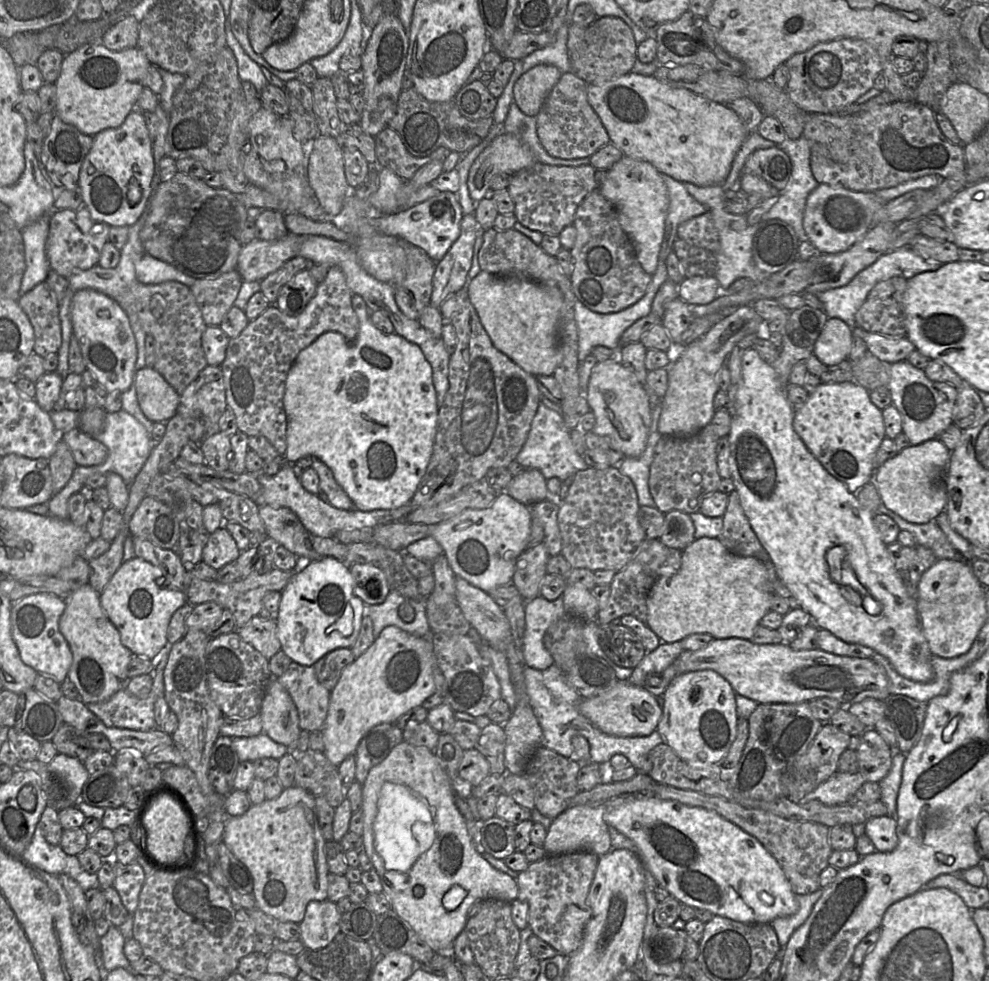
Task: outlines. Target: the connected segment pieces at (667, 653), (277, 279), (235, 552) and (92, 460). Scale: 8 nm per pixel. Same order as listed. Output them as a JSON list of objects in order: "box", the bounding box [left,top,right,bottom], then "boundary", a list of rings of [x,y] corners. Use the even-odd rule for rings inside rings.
[{"box":[632,641,683,687],"boundary":[[[681,641],[661,642],[655,650],[647,652],[643,660],[635,667],[632,682],[640,687],[659,685],[659,676],[683,651]]]},{"box":[260,256,310,305],"boundary":[[[294,256],[260,281],[260,292],[263,293],[270,305],[275,304],[281,287],[298,272],[307,269],[309,264],[310,262],[305,258]]]},{"box":[202,528,241,571],"boundary":[[[219,528],[209,535],[203,549],[202,562],[218,571],[236,561],[241,552],[231,534],[225,528]]]},{"box":[62,427,108,466],"boundary":[[[75,427],[62,435],[78,466],[100,465],[108,458],[107,447],[95,437]]]}]

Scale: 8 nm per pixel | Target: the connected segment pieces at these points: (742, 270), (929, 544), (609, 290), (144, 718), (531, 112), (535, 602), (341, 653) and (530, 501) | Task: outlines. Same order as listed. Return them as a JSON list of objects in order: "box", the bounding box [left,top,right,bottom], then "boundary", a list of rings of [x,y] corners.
[{"box":[683,182,763,289],"boundary":[[[683,182],[687,191],[700,203],[707,207],[712,215],[714,225],[718,230],[720,247],[717,253],[717,271],[715,278],[724,289],[728,288],[735,280],[749,278],[756,284],[761,283],[763,274],[757,269],[752,256],[752,244],[755,233],[759,230],[759,223],[750,225],[745,215],[733,214],[725,209],[723,195],[724,190],[720,185],[698,186],[690,182]]]},{"box":[877,497,967,561],"boundary":[[[881,497],[879,505],[877,506],[877,513],[891,517],[901,530],[910,532],[915,537],[917,544],[930,549],[937,559],[967,561],[953,547],[945,533],[939,528],[935,521],[923,524],[908,522],[889,510],[883,504]]]},{"box":[570,170,652,314],"boundary":[[[597,170],[597,189],[589,193],[579,204],[572,226],[576,229],[576,239],[570,253],[574,269],[570,276],[571,288],[575,297],[593,312],[608,314],[622,311],[640,300],[646,293],[652,275],[639,263],[635,249],[627,234],[621,228],[614,205],[598,190],[606,170]]]},{"box":[86,643,172,732],"boundary":[[[167,643],[159,655],[151,659],[154,664],[153,686],[144,699],[132,695],[125,687],[121,688],[108,700],[86,704],[102,722],[109,727],[125,728],[148,732],[155,728],[155,703],[164,695],[164,669],[172,644]]]},{"box":[513,64,561,116],"boundary":[[[541,64],[522,74],[513,87],[513,102],[528,116],[536,116],[561,72],[552,65]]]},{"box":[522,595,567,670],"boundary":[[[538,595],[526,600],[522,651],[527,666],[545,670],[555,663],[553,656],[545,647],[544,636],[548,628],[565,614],[567,613],[561,597],[548,600]]]},{"box":[313,648,355,691],"boundary":[[[338,648],[327,653],[313,665],[317,680],[332,691],[339,682],[344,668],[355,659],[350,648]]]},{"box":[505,468,561,508],"boundary":[[[527,468],[522,473],[514,476],[505,491],[529,508],[544,499],[561,504],[559,494],[551,493],[548,490],[547,479],[538,469]]]}]

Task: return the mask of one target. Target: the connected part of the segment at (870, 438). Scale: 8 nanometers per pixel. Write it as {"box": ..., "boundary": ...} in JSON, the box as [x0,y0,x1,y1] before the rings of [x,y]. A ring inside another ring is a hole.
{"box":[793,381,886,493],"boundary":[[[854,381],[821,383],[808,394],[806,401],[795,410],[793,428],[806,447],[835,479],[846,485],[852,493],[872,481],[874,457],[886,437],[882,410],[870,399],[869,390]]]}

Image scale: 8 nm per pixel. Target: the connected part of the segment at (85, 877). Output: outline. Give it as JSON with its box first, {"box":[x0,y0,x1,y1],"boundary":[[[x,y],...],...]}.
{"box":[20,825,98,889],"boundary":[[[37,825],[31,843],[20,856],[24,862],[50,874],[67,874],[83,889],[98,889],[97,873],[90,874],[80,865],[77,856],[66,854],[59,845],[47,842],[43,828]]]}

